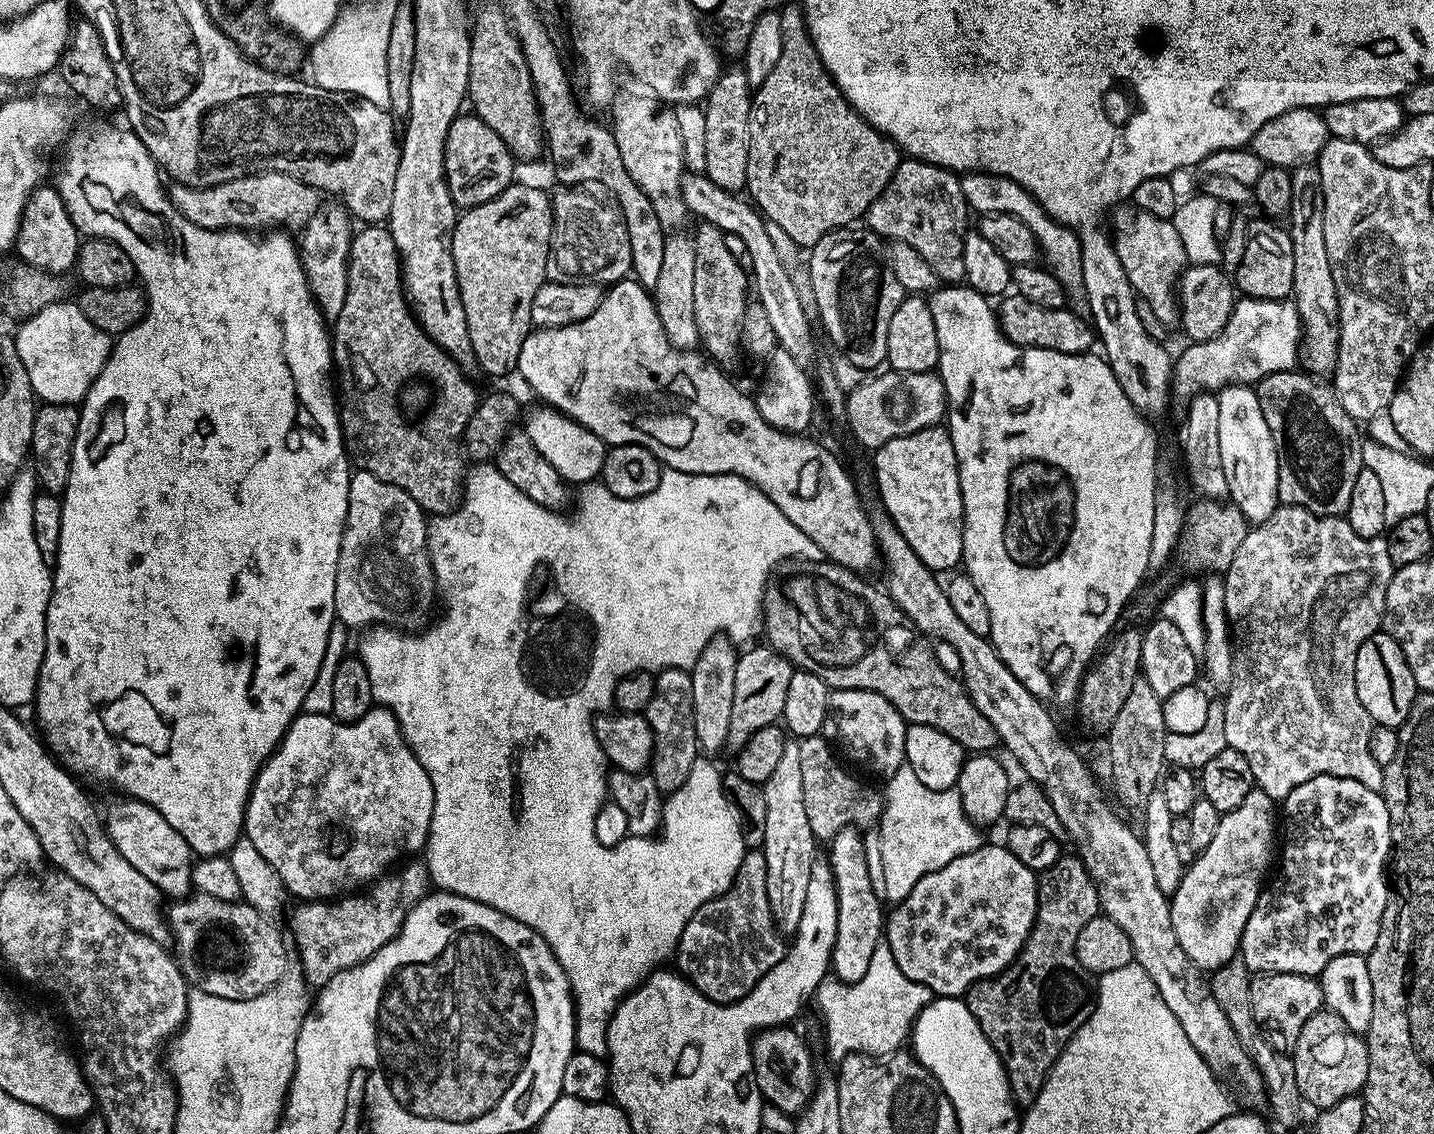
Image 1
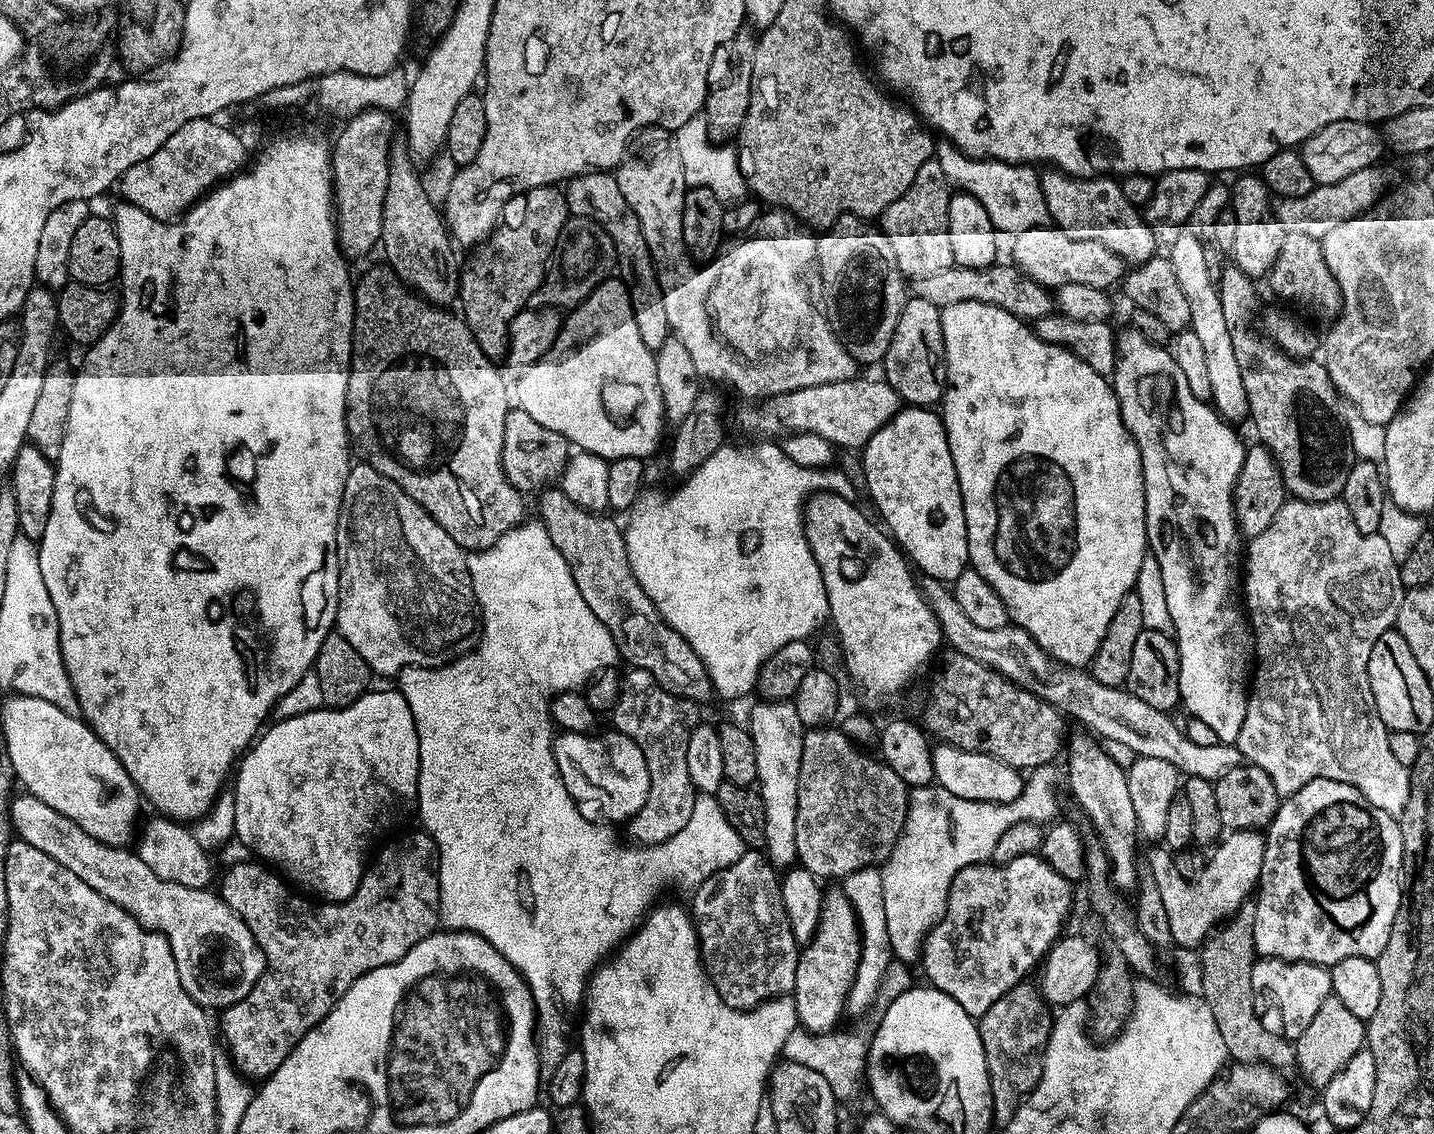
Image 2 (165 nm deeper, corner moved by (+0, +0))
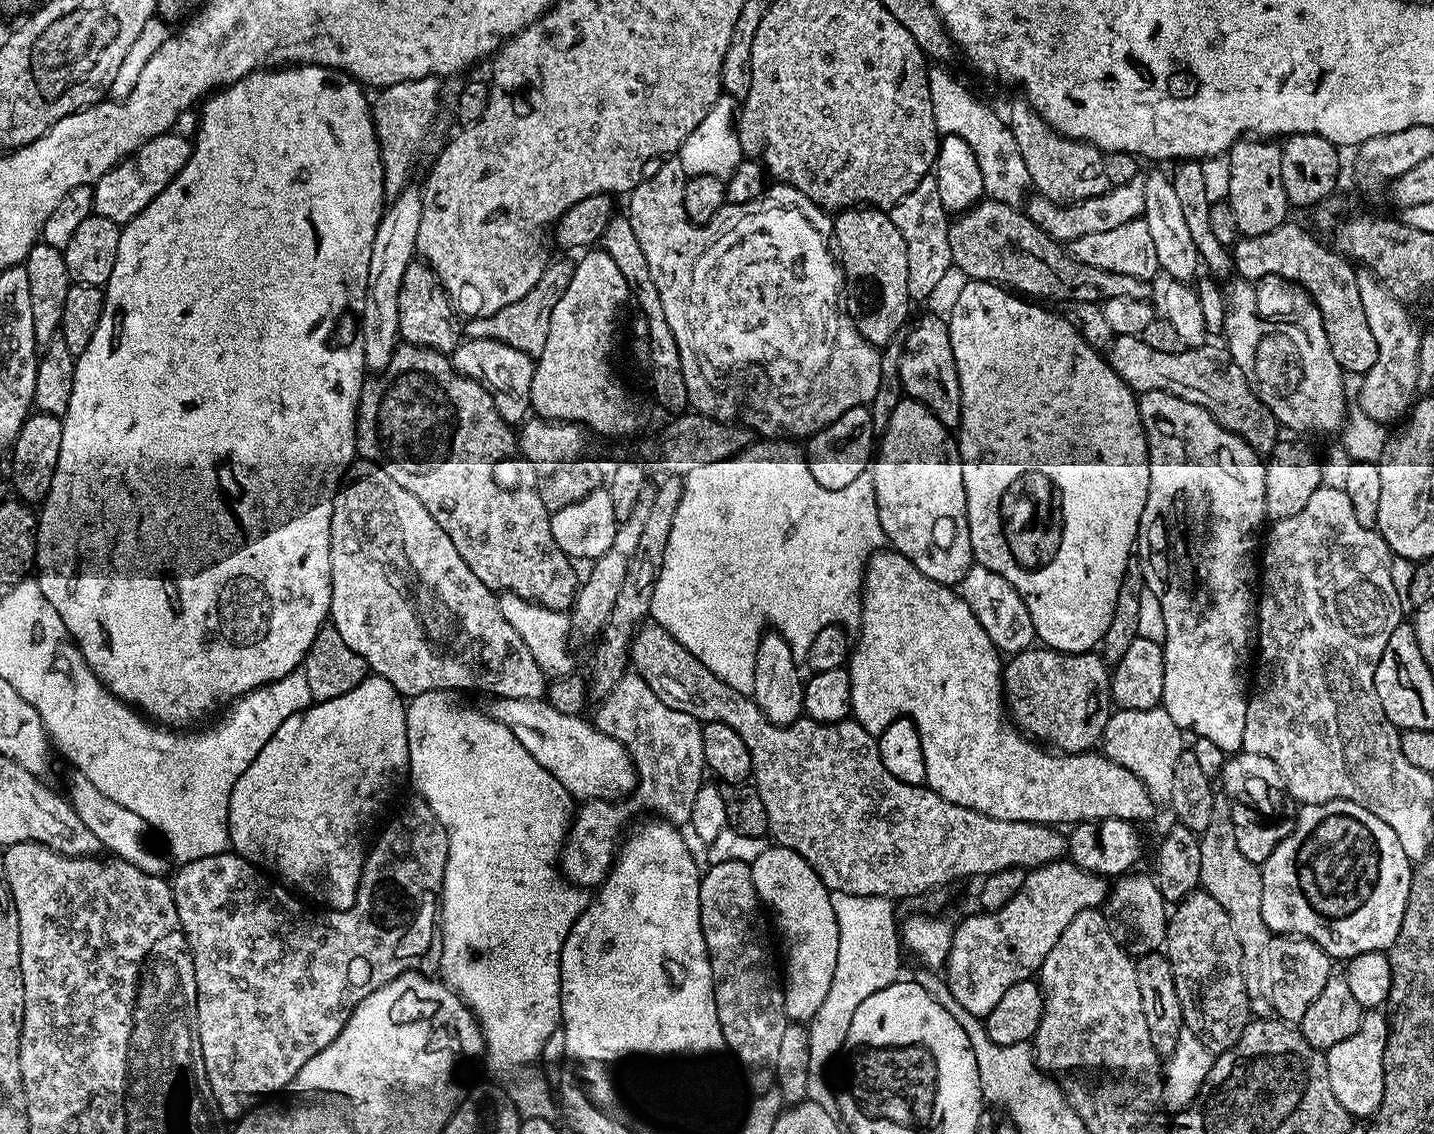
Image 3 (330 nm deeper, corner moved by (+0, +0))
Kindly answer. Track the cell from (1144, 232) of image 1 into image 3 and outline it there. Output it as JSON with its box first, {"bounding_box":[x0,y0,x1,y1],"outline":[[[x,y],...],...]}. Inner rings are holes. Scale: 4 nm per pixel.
{"bounding_box":[1006,98,1110,204],"outline":[[[1021,98],[1009,106],[1006,123],[1014,138],[1018,138],[1018,150],[1022,150],[1022,162],[1026,162],[1031,187],[1039,195],[1055,204],[1073,204],[1108,191],[1110,185],[1104,169],[1105,153],[1085,140],[1071,140],[1054,132],[1051,124],[1027,99]]]}

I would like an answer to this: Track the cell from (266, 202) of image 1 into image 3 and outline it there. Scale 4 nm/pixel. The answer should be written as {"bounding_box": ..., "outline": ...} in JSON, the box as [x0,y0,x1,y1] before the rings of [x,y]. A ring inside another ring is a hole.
{"bounding_box":[92,131,193,226],"outline":[[[179,131],[163,132],[158,138],[150,138],[136,152],[131,152],[128,157],[97,180],[92,188],[92,211],[102,218],[110,218],[110,222],[121,226],[129,224],[140,211],[176,177],[186,166],[192,153],[193,141],[184,136],[179,136]]]}

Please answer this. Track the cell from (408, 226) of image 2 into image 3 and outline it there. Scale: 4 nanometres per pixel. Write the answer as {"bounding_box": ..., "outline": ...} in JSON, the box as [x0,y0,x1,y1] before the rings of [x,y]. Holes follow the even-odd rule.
{"bounding_box":[398,262,460,354],"outline":[[[413,262],[406,266],[402,282],[398,294],[399,337],[405,343],[416,347],[433,348],[436,352],[445,354],[452,353],[460,336],[452,318],[454,310],[448,296],[437,286],[435,272],[423,262]]]}

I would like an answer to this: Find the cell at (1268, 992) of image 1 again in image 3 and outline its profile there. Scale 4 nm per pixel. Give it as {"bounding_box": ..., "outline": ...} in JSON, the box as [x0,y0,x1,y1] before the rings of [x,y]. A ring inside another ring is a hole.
{"bounding_box":[1266,936,1334,1022],"outline":[[[1281,936],[1269,939],[1266,952],[1266,979],[1270,985],[1270,999],[1275,1015],[1285,1022],[1299,1022],[1310,1010],[1310,1002],[1322,994],[1326,978],[1334,970],[1334,960],[1313,940],[1301,936]]]}

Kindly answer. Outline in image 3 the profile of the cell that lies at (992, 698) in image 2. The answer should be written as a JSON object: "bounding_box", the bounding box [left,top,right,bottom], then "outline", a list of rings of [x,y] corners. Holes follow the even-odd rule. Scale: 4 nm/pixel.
{"bounding_box":[1002,646,1114,754],"outline":[[[1033,646],[1015,653],[1009,660],[1012,661],[1009,664],[1007,661],[1002,668],[1002,700],[1011,723],[1023,735],[1064,754],[1084,754],[1101,743],[1114,705],[1110,668],[1100,654],[1095,651],[1057,652],[1047,646]]]}

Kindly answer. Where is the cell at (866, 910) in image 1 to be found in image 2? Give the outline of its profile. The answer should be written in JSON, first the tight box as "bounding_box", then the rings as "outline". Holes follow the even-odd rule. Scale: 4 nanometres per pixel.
{"bounding_box":[790,887,860,1033],"outline":[[[839,887],[824,892],[820,921],[812,939],[800,948],[794,986],[790,993],[796,1003],[799,1027],[807,1033],[830,1032],[837,1027],[848,1002],[848,991],[854,982],[860,957],[860,927],[854,906]]]}

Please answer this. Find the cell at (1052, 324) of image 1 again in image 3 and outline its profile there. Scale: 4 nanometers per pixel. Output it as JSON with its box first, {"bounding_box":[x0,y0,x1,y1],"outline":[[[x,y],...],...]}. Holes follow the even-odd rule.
{"bounding_box":[1104,335,1280,454],"outline":[[[1115,335],[1104,358],[1133,393],[1166,392],[1184,401],[1202,406],[1228,432],[1243,438],[1251,447],[1258,444],[1261,454],[1270,454],[1279,443],[1280,425],[1272,411],[1249,386],[1242,368],[1231,351],[1223,345],[1205,342],[1196,348],[1177,352],[1160,352],[1148,346],[1141,337]]]}

